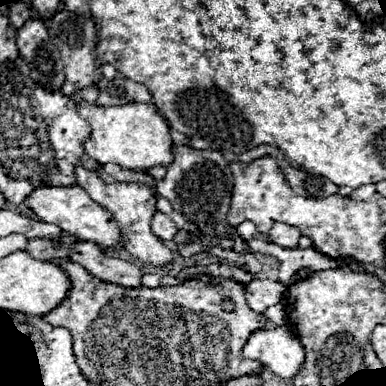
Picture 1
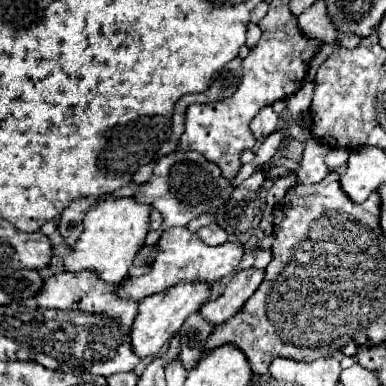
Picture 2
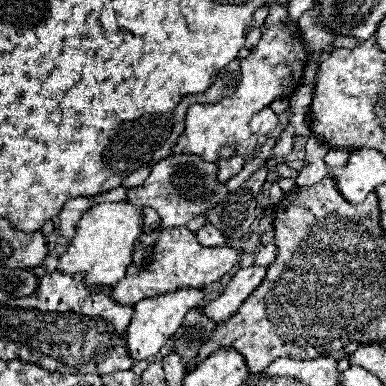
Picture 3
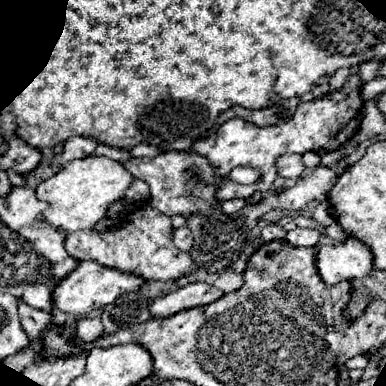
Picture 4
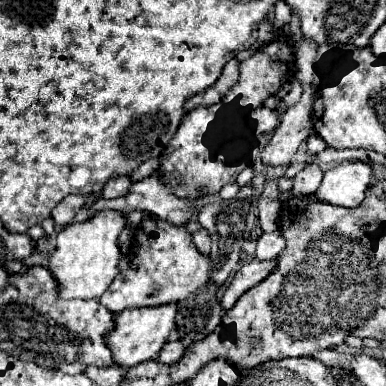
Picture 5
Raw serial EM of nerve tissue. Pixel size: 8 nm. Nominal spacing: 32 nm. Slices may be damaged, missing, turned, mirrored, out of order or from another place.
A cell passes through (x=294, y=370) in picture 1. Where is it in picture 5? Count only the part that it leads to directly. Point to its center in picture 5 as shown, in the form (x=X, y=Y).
(x=346, y=185)

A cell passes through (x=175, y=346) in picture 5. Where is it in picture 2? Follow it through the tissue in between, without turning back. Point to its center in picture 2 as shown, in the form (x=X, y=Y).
(x=176, y=375)

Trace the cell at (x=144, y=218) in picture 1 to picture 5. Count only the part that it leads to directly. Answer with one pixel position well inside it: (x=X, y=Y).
(x=165, y=267)

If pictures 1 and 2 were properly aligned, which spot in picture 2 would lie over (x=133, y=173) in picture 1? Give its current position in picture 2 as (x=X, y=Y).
(x=153, y=242)

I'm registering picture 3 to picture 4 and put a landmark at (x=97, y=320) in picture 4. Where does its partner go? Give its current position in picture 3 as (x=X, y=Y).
(x=173, y=351)

